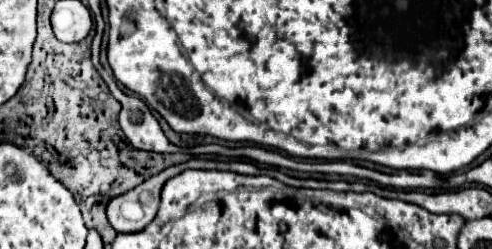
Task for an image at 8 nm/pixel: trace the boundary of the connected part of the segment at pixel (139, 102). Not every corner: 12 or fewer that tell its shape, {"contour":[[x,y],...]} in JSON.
{"contour":[[105,75],[123,105],[119,125],[133,147],[156,153],[184,152],[167,139],[143,99],[123,93]]}

